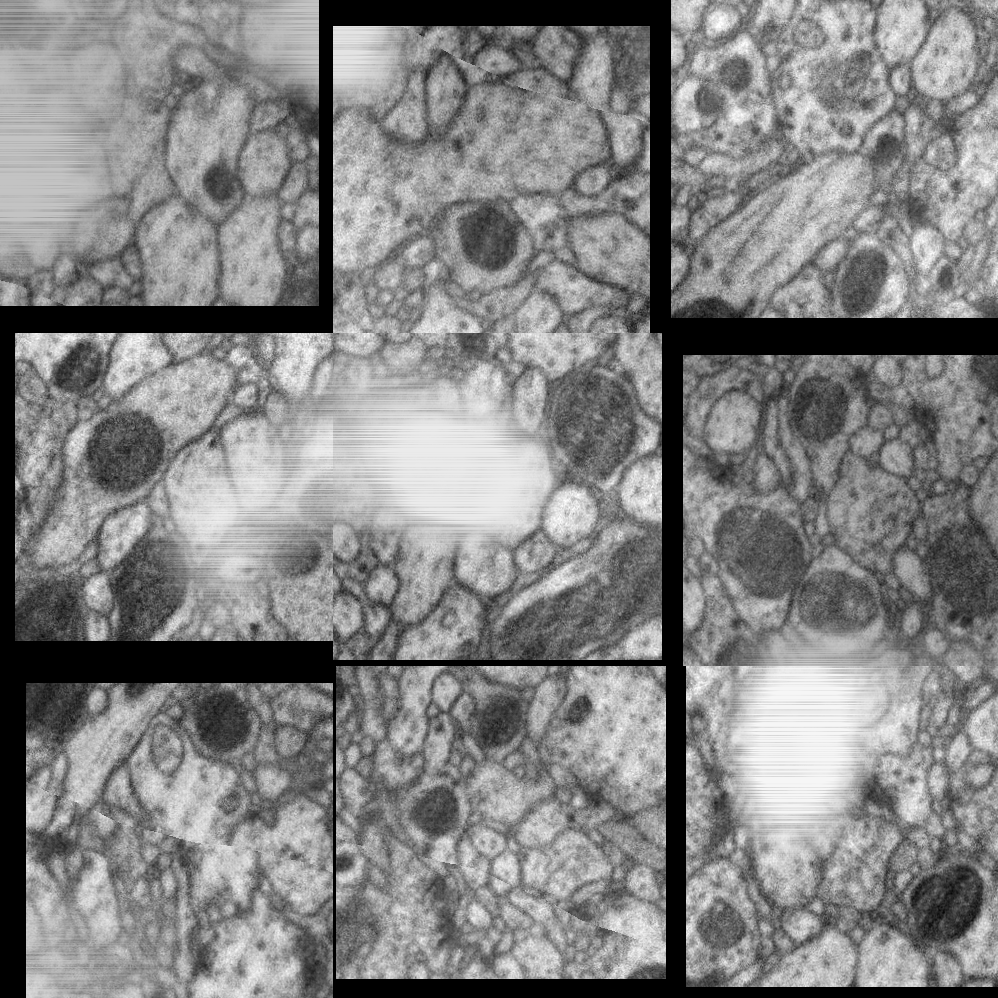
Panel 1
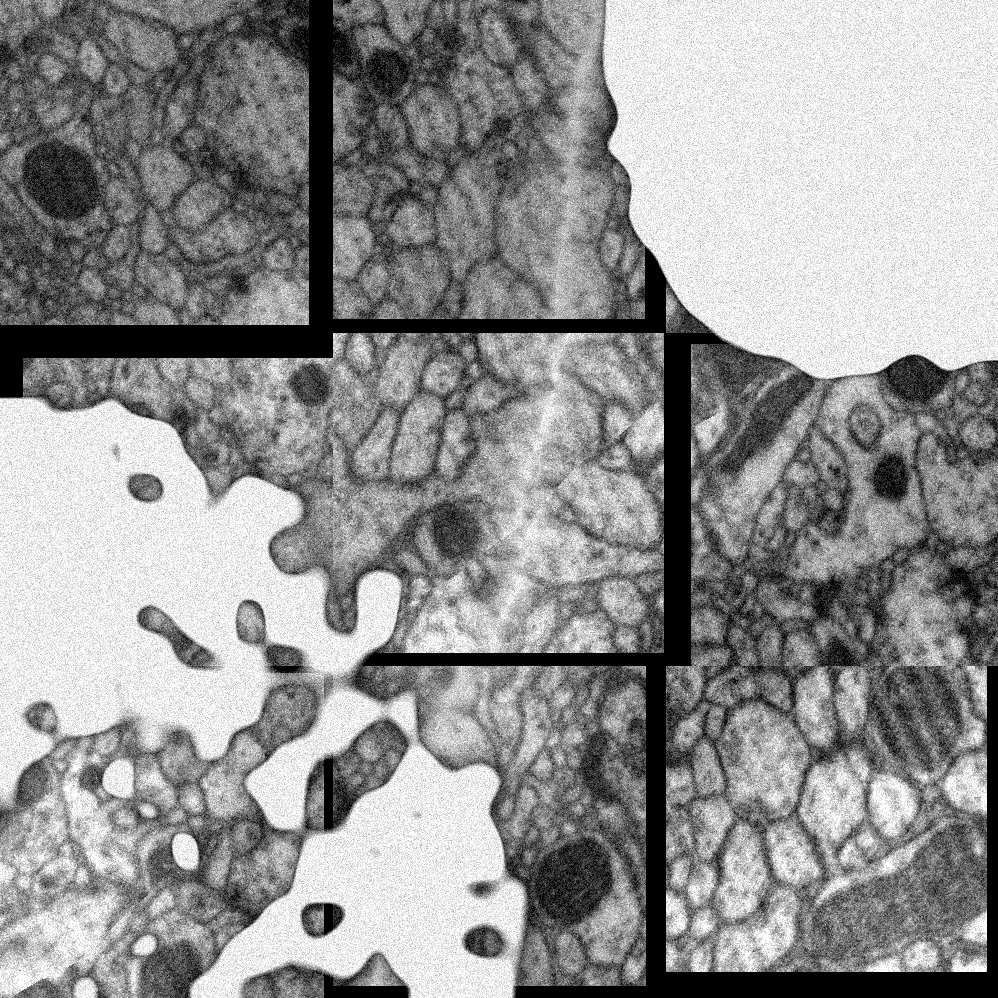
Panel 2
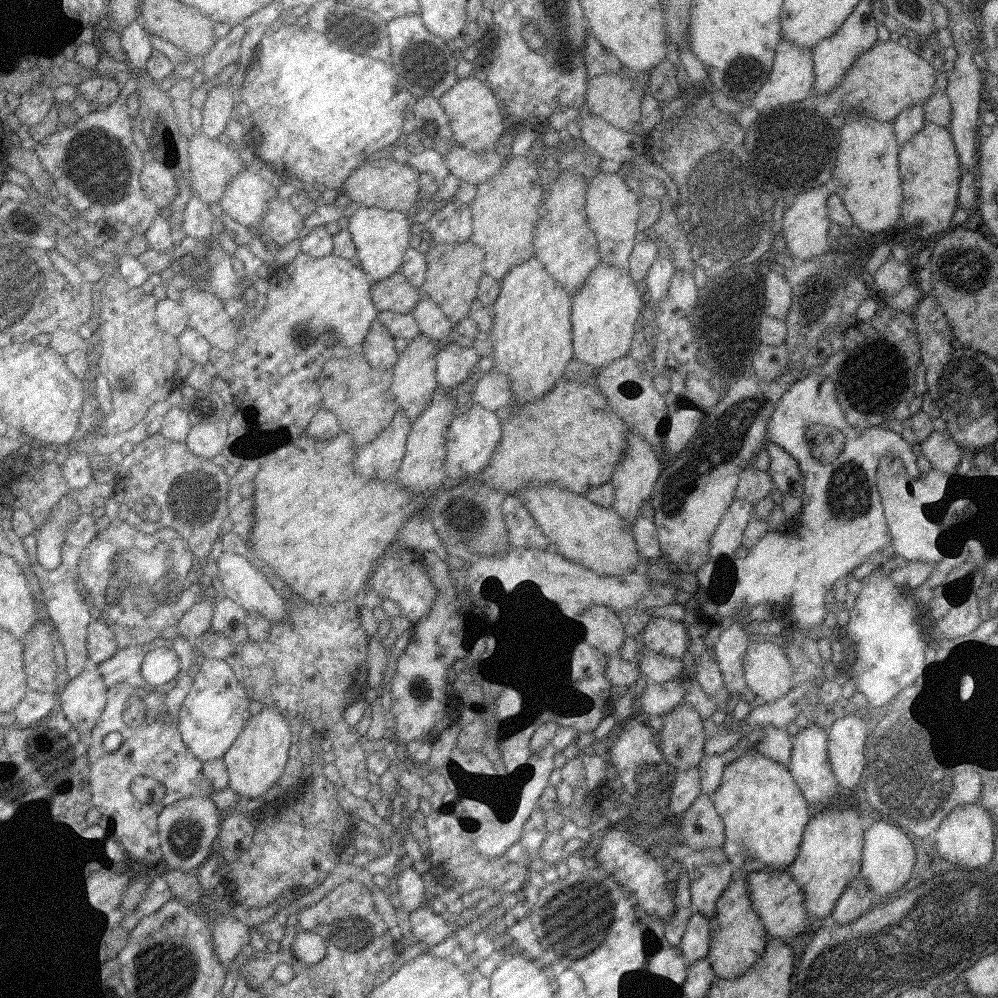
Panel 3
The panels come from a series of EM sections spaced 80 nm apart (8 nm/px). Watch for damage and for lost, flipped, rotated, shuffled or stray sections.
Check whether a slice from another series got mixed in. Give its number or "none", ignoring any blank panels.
none

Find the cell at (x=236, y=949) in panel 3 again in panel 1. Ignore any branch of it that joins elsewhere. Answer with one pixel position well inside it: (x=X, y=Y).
(x=926, y=242)

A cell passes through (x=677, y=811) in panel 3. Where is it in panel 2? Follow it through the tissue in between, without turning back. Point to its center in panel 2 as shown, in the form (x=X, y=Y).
(x=688, y=729)

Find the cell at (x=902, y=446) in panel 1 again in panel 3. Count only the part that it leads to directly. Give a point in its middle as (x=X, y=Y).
(x=207, y=440)

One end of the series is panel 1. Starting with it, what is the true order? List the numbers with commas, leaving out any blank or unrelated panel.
1, 2, 3

